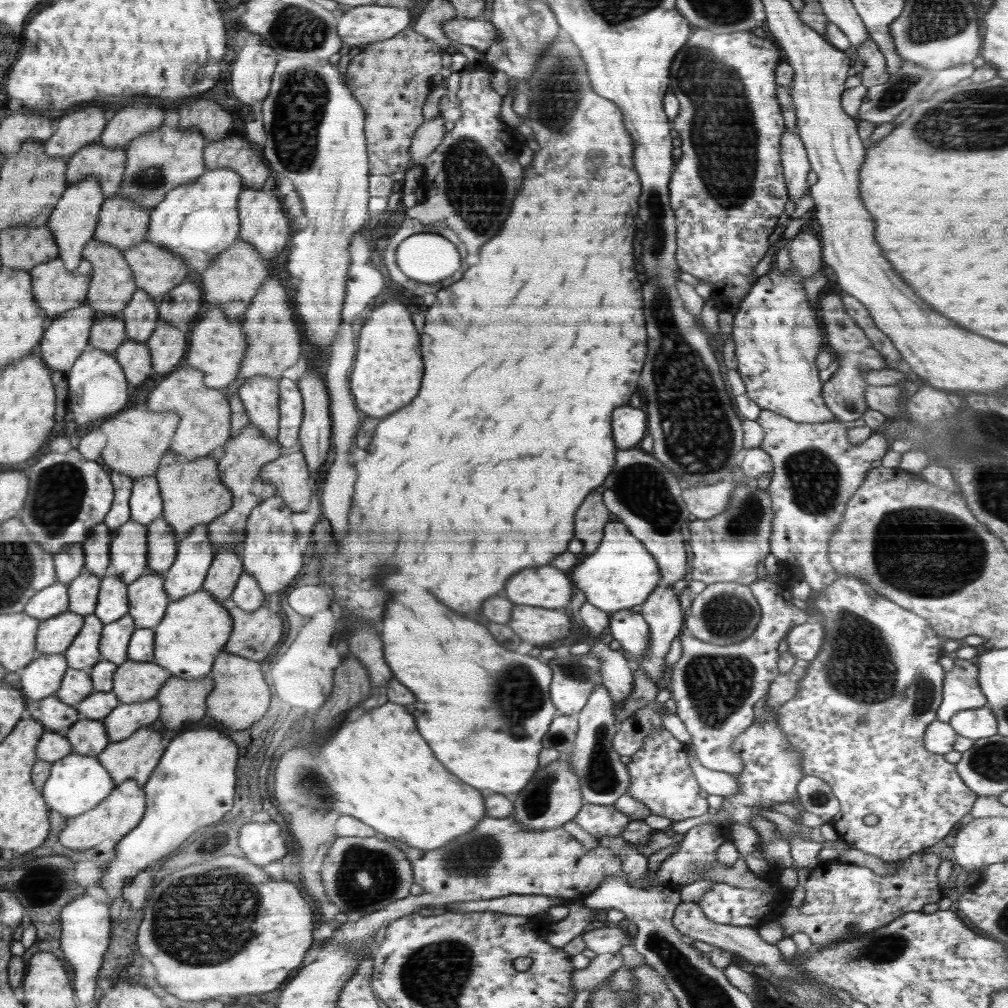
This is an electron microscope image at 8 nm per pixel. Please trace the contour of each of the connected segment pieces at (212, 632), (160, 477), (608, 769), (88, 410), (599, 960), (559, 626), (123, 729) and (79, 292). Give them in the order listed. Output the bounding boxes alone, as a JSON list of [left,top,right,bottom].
[[153,589,233,680],[155,450,232,542],[569,684,630,805],[66,346,128,424],[572,953,622,993],[508,606,570,644],[103,699,160,742],[31,255,93,320]]

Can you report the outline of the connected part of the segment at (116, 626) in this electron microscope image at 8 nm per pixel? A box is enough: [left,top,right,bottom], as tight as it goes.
[100,613,136,665]

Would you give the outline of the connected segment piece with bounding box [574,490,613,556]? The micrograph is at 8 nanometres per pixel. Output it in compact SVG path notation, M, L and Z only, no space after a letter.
M590 492L582 506L576 512L576 530L574 538L583 544L581 555L592 555L604 536L604 525L612 520L612 514L605 507L602 493Z

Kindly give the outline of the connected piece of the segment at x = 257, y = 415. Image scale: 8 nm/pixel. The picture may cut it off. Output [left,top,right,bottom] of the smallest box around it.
[238,375,279,439]

